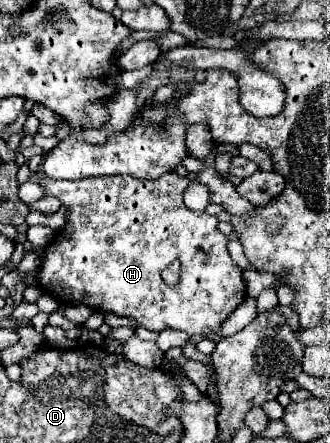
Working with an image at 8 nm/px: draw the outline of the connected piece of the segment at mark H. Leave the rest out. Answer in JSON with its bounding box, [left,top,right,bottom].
[38,171,246,335]

